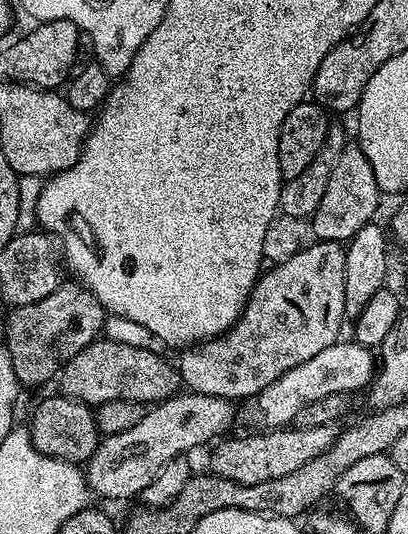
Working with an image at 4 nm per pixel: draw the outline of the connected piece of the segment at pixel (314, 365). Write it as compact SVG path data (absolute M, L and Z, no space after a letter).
M337 341L322 353L310 357L310 361L302 361L302 365L294 365L278 381L274 381L265 391L255 396L256 411L268 429L284 429L295 420L298 409L302 405L310 405L310 401L318 401L318 397L330 397L330 393L348 395L352 391L363 392L371 384L378 363L373 352L362 344L349 341Z

